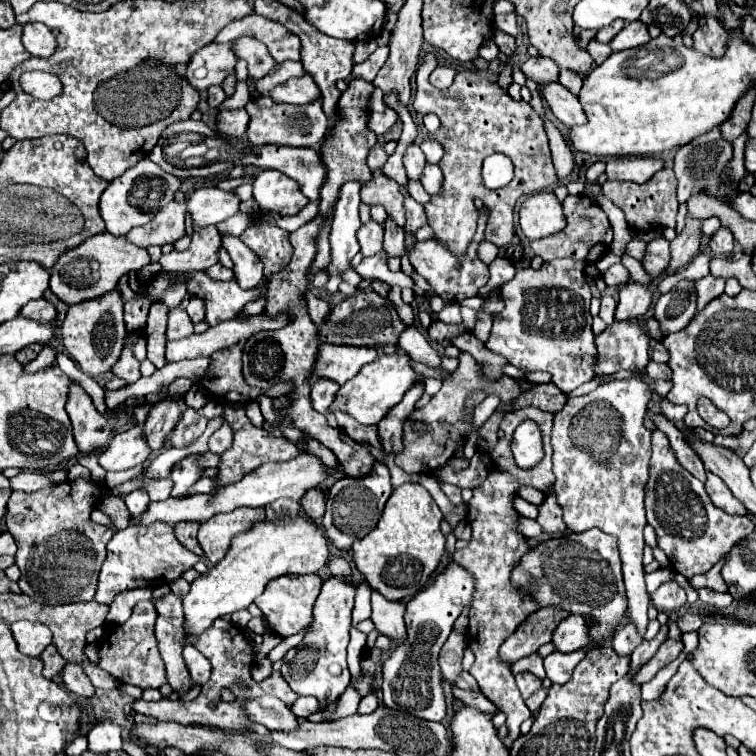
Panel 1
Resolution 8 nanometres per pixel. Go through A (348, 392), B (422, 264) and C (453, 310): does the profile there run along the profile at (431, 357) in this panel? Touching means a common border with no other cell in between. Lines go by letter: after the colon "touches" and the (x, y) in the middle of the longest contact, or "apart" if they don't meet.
A: touches (405, 351)
B: apart
C: apart

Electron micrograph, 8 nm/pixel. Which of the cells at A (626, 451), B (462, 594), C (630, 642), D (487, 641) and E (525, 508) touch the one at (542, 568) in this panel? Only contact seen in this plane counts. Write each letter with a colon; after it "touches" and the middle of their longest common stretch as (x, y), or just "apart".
A: touches (618, 553)
B: apart
C: touches (614, 634)
D: touches (517, 587)
E: apart

